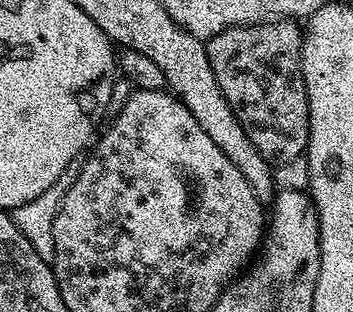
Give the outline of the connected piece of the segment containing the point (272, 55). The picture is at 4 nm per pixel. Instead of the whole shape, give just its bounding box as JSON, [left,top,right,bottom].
[207,19,308,165]

